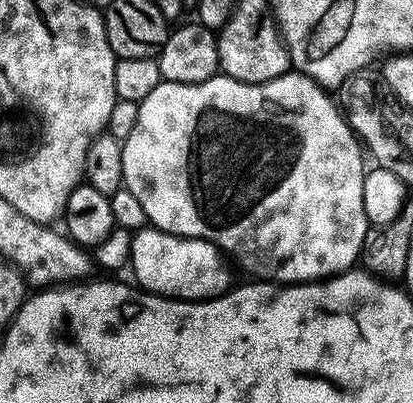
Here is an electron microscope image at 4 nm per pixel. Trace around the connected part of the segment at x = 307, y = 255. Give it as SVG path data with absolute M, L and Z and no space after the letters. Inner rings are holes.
M292 69L288 74L280 75L277 79L271 79L265 83L243 83L237 79L231 79L230 76L223 73L217 73L213 79L207 79L201 83L170 83L161 81L158 89L154 89L154 93L150 93L150 97L146 97L139 104L138 121L134 125L134 130L130 133L130 137L126 137L122 141L124 152L122 153L122 169L124 170L124 186L130 189L130 193L134 193L134 197L138 197L138 202L142 205L142 209L146 209L146 217L148 223L157 231L164 231L167 235L179 235L182 239L204 239L208 243L220 248L225 256L237 259L242 266L248 271L253 271L255 278L260 281L269 283L310 283L328 278L329 275L338 275L342 271L349 270L353 266L352 263L361 258L364 250L364 238L369 229L369 221L366 217L366 209L362 205L362 185L366 174L366 166L364 167L365 152L362 150L362 144L352 131L352 126L348 124L345 112L338 106L337 100L332 99L327 90L315 83L308 75L302 75L299 71Z

